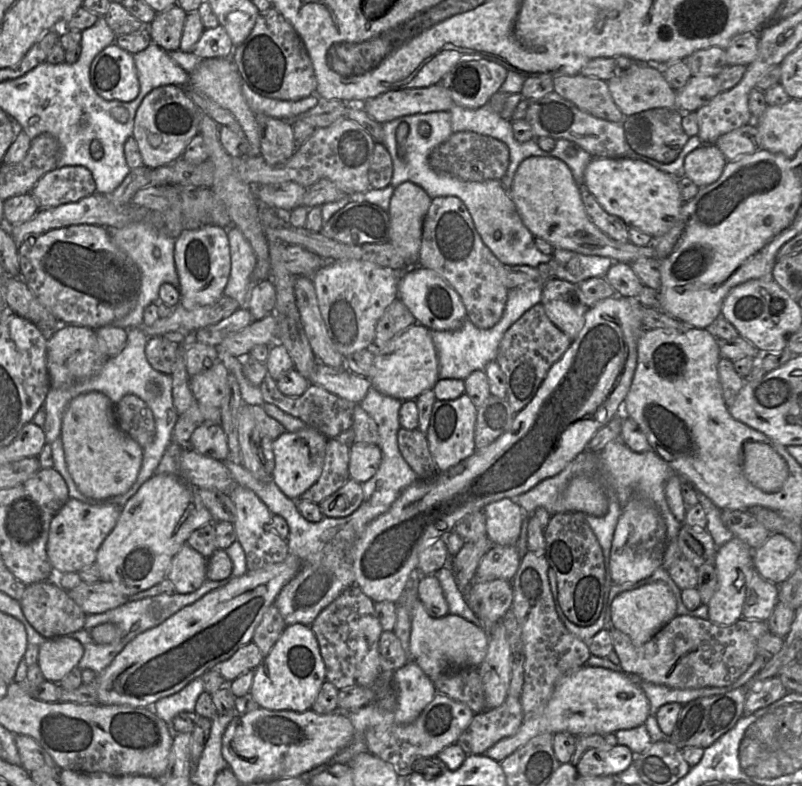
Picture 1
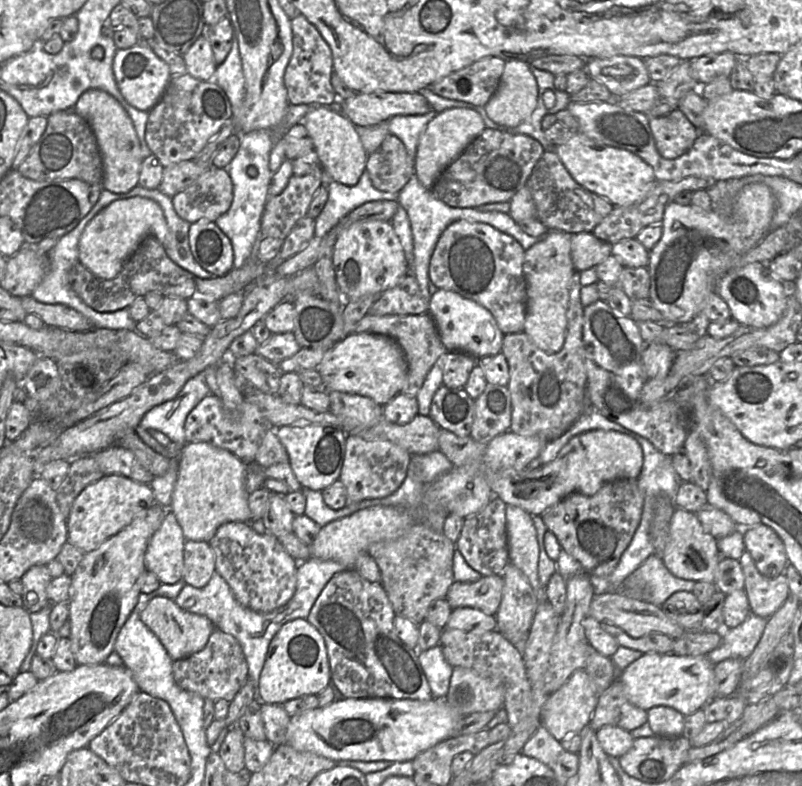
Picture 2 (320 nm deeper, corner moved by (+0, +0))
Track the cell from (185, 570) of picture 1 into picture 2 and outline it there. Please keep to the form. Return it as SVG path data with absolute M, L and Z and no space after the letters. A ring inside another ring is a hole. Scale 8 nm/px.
M167 510L161 526L155 531L148 542L144 557L146 569L153 572L161 584L174 584L182 580L185 542L186 538L176 516L170 510Z

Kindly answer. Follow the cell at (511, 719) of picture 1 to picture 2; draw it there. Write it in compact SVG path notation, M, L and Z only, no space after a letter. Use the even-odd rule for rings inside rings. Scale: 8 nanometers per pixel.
M355 569L335 574L314 603L307 620L322 635L330 667L331 686L346 699L433 699L425 673L418 660L418 651L409 648L397 636L394 619L397 615L380 583L372 583Z

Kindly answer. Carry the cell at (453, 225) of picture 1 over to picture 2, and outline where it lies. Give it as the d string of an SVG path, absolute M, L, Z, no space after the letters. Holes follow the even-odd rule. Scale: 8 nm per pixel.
M457 220L440 235L429 263L429 278L438 289L451 290L485 307L505 334L523 332L527 304L527 284L523 272L525 250L512 236L487 223Z

